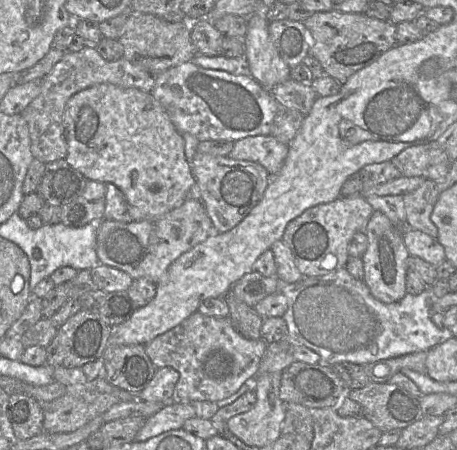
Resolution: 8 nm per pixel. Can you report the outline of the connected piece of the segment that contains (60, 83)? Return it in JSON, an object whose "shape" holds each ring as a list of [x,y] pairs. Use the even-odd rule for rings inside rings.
{"shape":[[[89,45],[78,52],[66,52],[51,72],[42,78],[40,94],[20,113],[28,125],[34,159],[44,164],[66,159],[67,142],[63,114],[71,96],[91,86],[105,83],[121,88],[137,88],[144,92],[151,92],[154,87],[155,75],[125,58],[107,61],[95,47],[96,45]]]}

